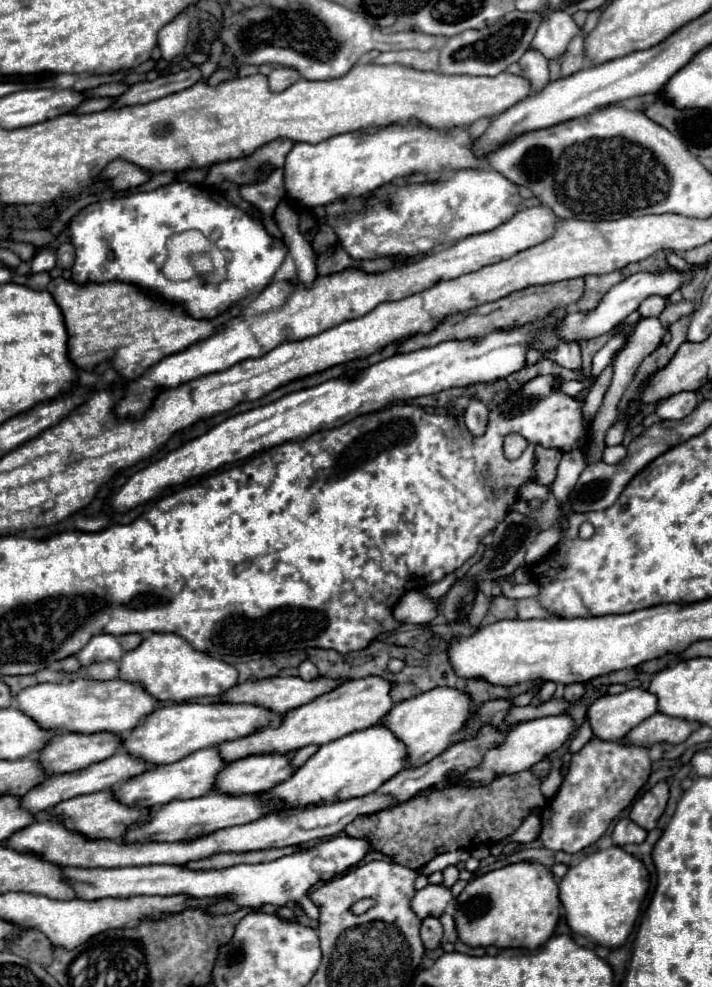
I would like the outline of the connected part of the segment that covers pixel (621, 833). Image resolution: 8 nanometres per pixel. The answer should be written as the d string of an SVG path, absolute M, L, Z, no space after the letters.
M629 817L621 819L613 829L613 843L623 847L627 843L643 843L647 837L647 831L641 829L637 823L633 823Z

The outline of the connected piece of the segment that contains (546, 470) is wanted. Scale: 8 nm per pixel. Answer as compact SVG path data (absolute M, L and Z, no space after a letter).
M537 449L537 463L535 463L535 473L537 473L537 483L545 483L551 485L557 477L557 465L561 459L553 459L553 451L551 449Z

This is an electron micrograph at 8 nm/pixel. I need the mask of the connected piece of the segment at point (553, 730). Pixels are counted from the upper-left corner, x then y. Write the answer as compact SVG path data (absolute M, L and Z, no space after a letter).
M563 713L557 717L541 717L541 719L533 719L533 721L525 721L521 725L515 725L509 735L507 741L501 747L489 749L483 763L477 769L467 771L465 775L459 777L451 777L449 783L463 783L465 779L471 779L473 783L481 785L481 783L489 783L493 781L497 775L501 773L517 773L517 771L525 771L529 767L533 767L535 763L539 763L545 755L557 751L575 731L575 721L571 715Z

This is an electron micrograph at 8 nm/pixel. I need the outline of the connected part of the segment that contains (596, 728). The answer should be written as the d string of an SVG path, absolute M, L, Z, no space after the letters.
M643 687L619 695L603 695L591 703L587 717L593 733L603 741L619 741L641 721L657 713L657 695Z

